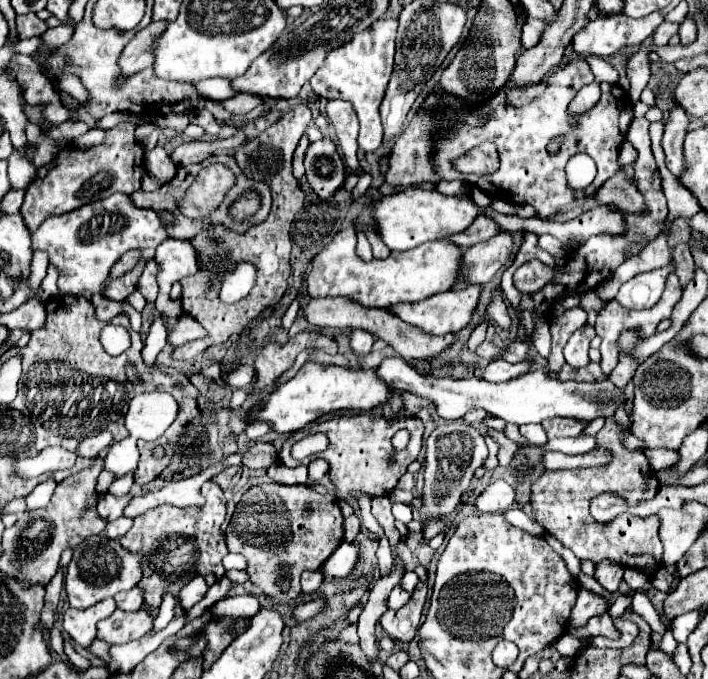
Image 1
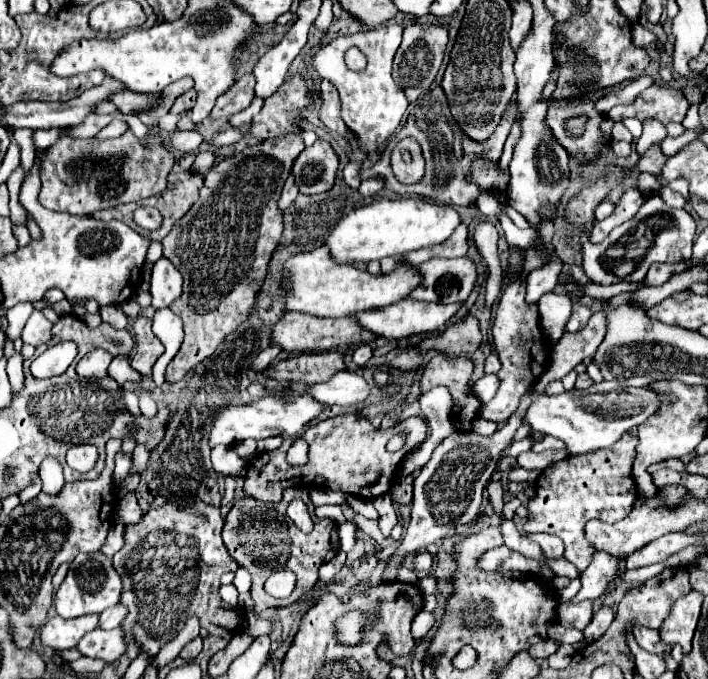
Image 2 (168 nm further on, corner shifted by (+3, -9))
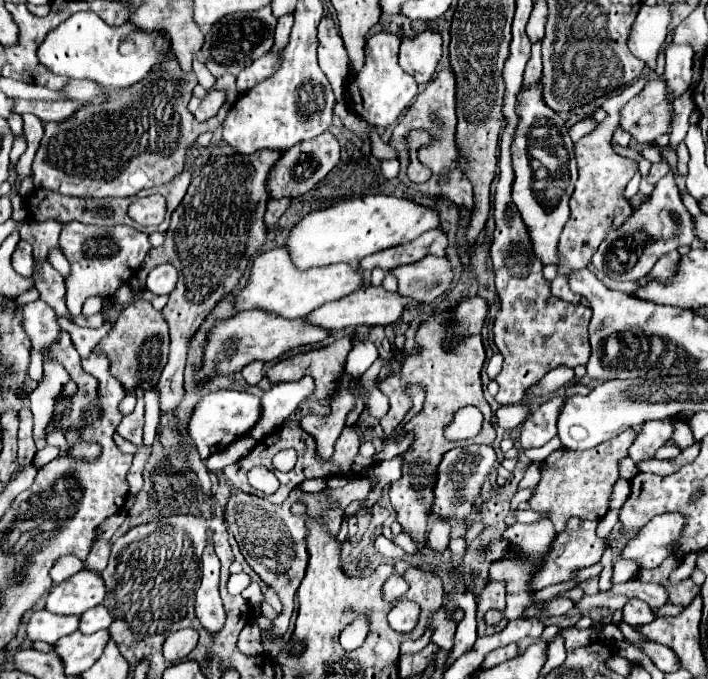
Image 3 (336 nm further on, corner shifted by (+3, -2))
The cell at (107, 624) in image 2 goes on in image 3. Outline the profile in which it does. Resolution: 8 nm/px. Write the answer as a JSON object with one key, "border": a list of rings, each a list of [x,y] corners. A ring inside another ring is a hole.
{"border":[[[101,604],[101,606],[95,606],[87,612],[81,614],[81,620],[79,620],[79,632],[83,634],[93,634],[97,630],[105,630],[109,628],[111,624],[111,614],[107,612],[107,608]]]}

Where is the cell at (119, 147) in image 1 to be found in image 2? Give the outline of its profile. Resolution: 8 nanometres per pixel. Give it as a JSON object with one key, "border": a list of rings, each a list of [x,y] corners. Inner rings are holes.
{"border":[[[131,131],[101,143],[75,137],[59,139],[43,157],[39,203],[53,211],[85,215],[161,193],[167,187],[167,175],[175,157],[165,149],[167,143],[159,135],[149,137],[149,147],[153,149],[143,149],[141,141]]]}

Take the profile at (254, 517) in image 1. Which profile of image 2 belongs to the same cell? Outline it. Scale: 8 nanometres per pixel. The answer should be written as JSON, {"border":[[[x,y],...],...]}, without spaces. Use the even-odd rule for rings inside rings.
{"border":[[[285,489],[283,491],[283,499],[279,503],[265,503],[253,497],[245,497],[239,499],[231,511],[225,517],[225,527],[223,527],[223,543],[229,551],[229,555],[241,565],[245,567],[251,577],[253,577],[253,585],[251,585],[251,595],[255,601],[255,613],[267,609],[267,607],[285,607],[291,605],[295,601],[299,601],[307,591],[311,591],[311,587],[317,583],[317,571],[323,563],[327,563],[329,559],[333,559],[339,551],[339,533],[337,533],[337,525],[333,519],[319,519],[315,515],[315,505],[309,497],[307,489]],[[293,499],[303,499],[307,503],[309,515],[313,519],[313,531],[309,535],[301,533],[299,527],[287,517],[287,507]],[[275,569],[291,569],[297,575],[297,585],[295,591],[291,593],[289,599],[275,599],[271,595],[265,593],[263,583],[265,579],[275,571]]]}

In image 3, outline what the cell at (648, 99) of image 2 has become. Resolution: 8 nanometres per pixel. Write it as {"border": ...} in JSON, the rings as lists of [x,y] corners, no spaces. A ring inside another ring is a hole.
{"border":[[[651,80],[619,110],[619,128],[629,132],[639,144],[653,144],[657,136],[669,132],[671,110],[665,82]]]}

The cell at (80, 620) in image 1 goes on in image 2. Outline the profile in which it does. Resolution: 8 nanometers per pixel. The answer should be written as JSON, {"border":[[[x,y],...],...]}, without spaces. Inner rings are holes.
{"border":[[[97,613],[75,617],[75,619],[63,619],[63,617],[55,615],[41,627],[41,641],[43,641],[43,645],[47,645],[55,651],[73,649],[79,643],[79,639],[87,631],[97,629],[97,625],[99,625]]]}

